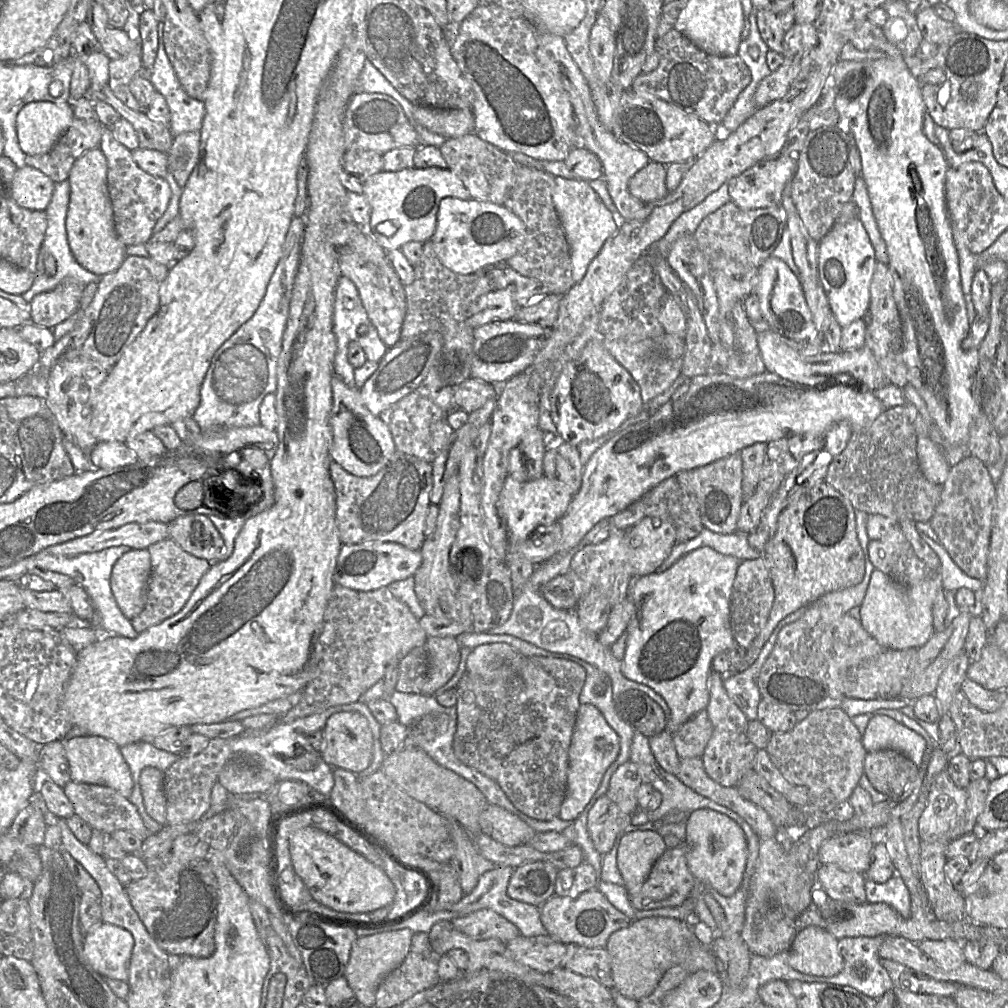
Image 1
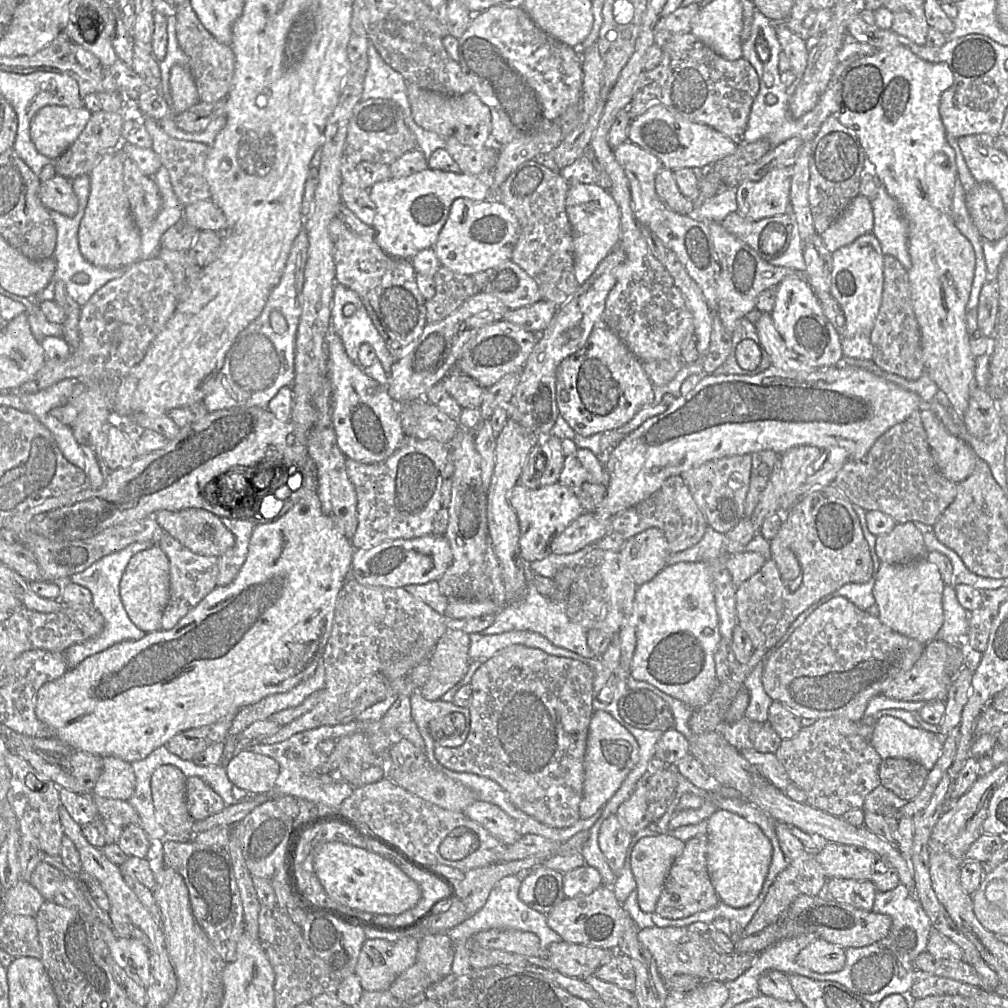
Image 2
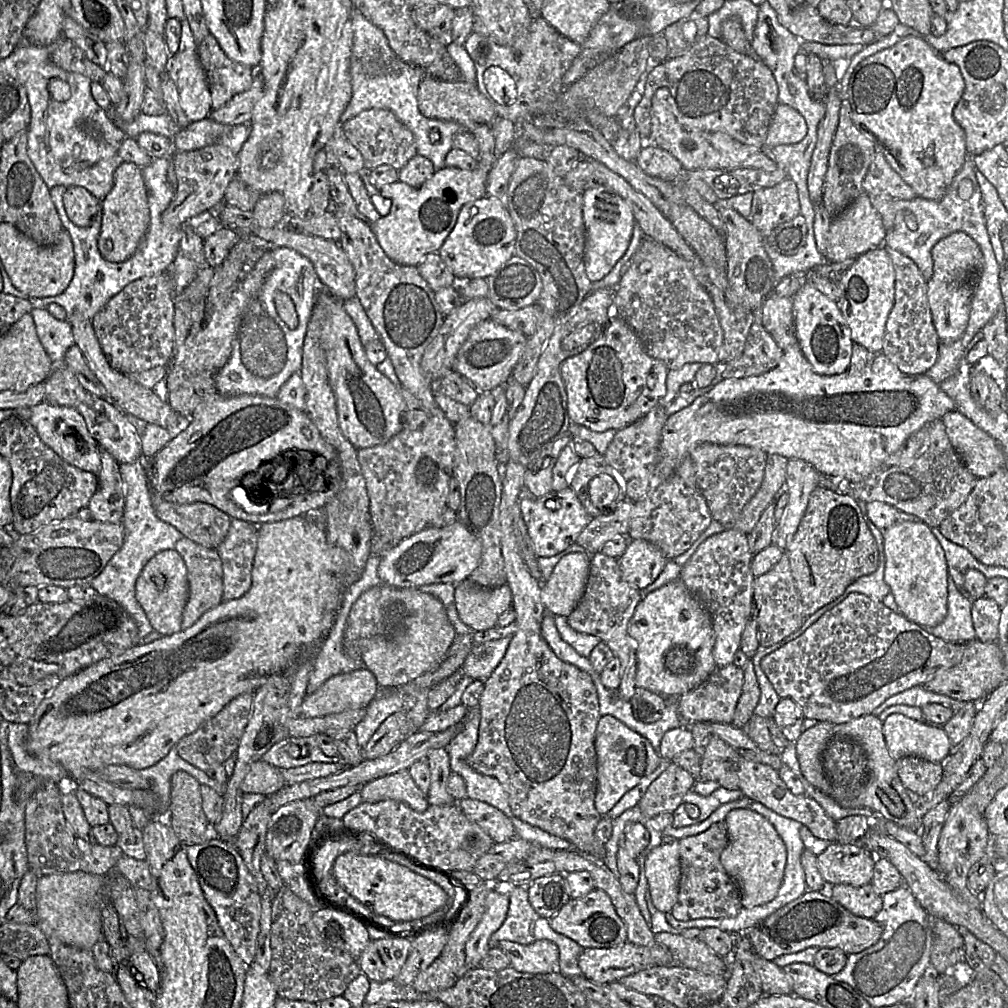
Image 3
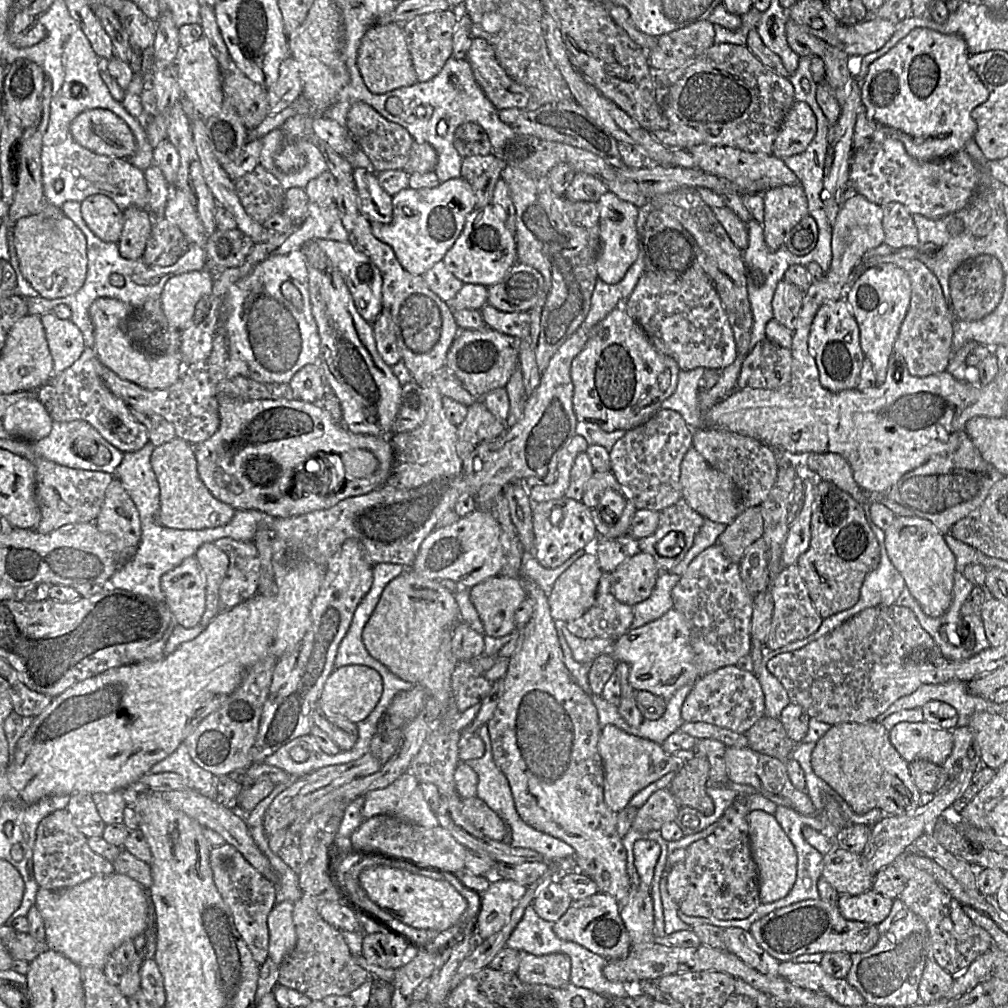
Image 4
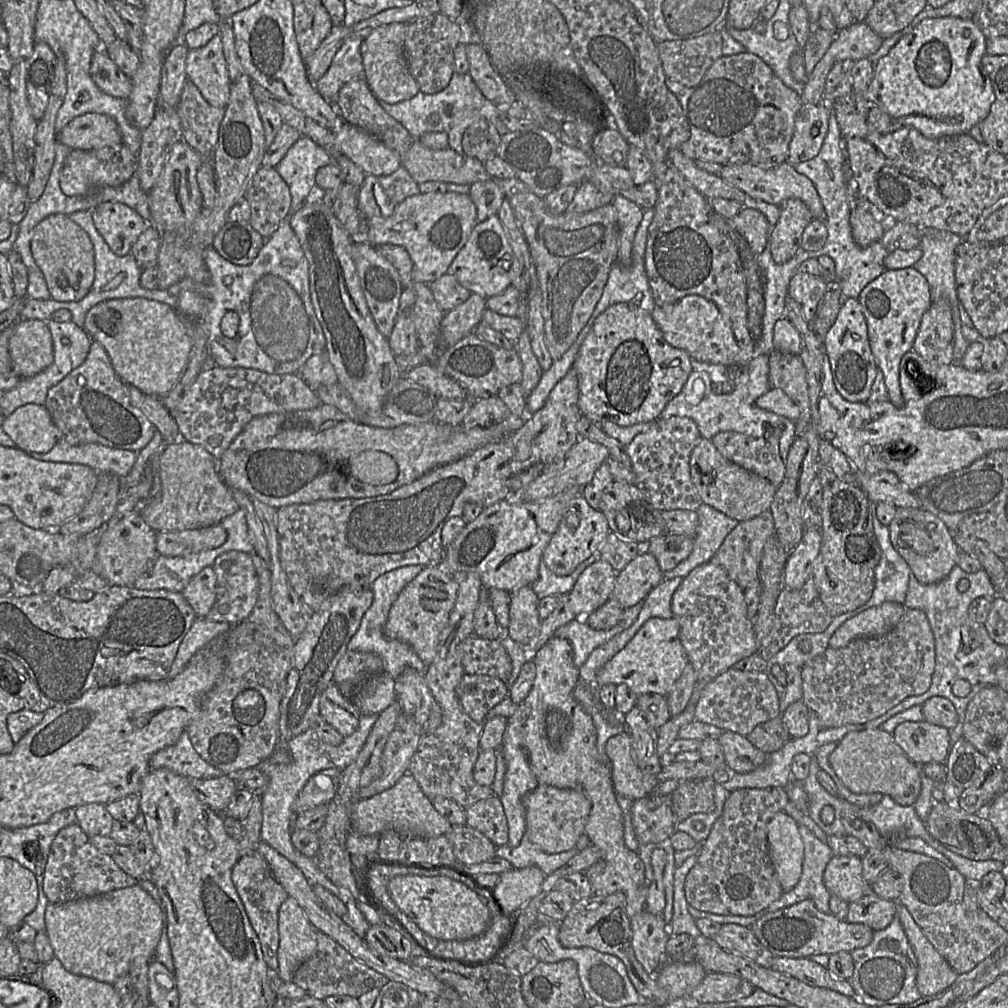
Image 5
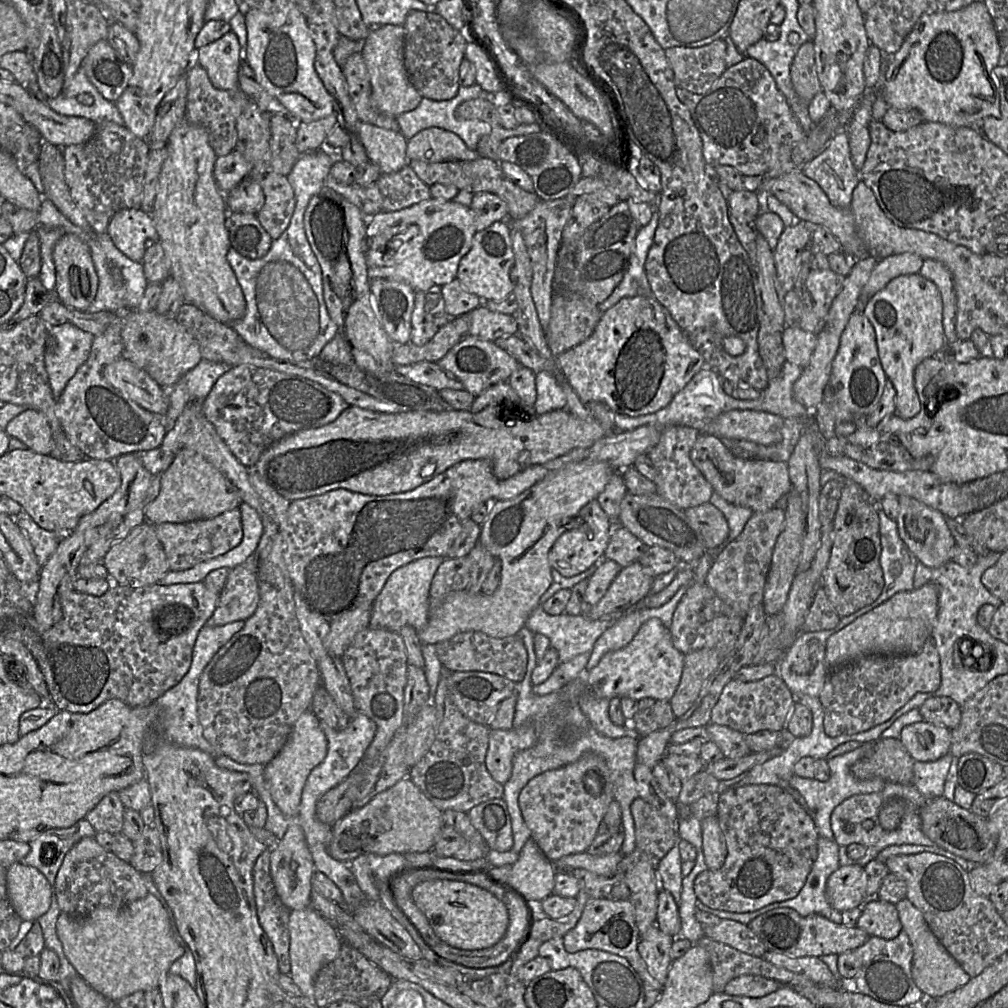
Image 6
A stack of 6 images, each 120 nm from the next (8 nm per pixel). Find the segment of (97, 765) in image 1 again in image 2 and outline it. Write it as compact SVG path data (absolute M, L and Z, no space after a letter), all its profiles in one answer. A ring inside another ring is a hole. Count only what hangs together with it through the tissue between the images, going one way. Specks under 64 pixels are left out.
M114 756L103 757L102 773L93 786L92 795L128 800L135 787L130 763Z

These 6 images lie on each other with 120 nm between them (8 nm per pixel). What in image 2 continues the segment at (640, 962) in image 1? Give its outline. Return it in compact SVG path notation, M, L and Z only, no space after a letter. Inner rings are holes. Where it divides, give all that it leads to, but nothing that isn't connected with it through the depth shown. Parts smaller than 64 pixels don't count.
M654 926L640 929L638 940L651 952L663 980L674 975L684 974L699 978L702 981L718 981L725 984L746 971L758 954L718 954L709 947L700 934L688 930L688 927Z

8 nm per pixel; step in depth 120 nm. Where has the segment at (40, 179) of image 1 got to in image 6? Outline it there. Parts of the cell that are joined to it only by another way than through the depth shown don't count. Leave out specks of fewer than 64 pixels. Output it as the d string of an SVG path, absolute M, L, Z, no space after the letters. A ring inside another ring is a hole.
M139 208L122 209L111 218L107 234L131 260L142 262L149 245L159 241L150 214Z

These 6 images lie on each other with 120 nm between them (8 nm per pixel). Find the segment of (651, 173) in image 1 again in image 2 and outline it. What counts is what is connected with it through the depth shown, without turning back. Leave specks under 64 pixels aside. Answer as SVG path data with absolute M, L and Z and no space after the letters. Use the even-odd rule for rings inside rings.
M662 168L657 173L655 191L669 209L680 214L695 215L697 207L694 201L686 198L679 190L673 170Z

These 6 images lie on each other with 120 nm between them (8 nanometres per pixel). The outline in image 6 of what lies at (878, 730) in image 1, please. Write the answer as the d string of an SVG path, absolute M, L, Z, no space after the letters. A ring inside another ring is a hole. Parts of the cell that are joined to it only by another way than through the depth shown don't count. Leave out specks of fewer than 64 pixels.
M923 720L905 726L900 740L913 760L935 761L950 753L951 730Z

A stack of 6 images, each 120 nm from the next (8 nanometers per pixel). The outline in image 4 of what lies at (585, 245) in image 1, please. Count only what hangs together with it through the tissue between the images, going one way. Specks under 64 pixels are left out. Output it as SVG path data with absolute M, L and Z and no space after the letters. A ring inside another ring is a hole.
M608 191L598 200L599 235L601 247L596 260L598 279L607 284L616 284L625 276L628 269L636 261L639 253L639 237L636 229L639 208L623 201L614 193Z

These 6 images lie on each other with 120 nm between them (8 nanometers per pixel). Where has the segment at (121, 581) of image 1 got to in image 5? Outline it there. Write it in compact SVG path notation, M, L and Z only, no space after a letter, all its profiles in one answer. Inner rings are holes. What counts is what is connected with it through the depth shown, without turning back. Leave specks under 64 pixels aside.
M205 567L181 591L197 619L205 618L213 606L216 598L216 581L212 567Z

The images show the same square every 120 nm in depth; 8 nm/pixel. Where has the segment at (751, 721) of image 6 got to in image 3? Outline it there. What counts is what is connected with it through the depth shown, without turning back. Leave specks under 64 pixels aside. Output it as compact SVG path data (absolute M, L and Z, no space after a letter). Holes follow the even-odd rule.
M733 663L724 667L716 667L705 681L679 697L678 709L680 716L688 724L695 722L732 724L743 682L743 668L737 667Z

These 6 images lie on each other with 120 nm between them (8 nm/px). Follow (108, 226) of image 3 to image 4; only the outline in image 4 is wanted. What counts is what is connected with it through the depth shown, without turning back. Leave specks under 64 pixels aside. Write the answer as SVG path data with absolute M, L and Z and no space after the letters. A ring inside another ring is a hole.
M129 207L123 210L124 225L118 241L119 253L126 259L143 258L153 222L147 210Z

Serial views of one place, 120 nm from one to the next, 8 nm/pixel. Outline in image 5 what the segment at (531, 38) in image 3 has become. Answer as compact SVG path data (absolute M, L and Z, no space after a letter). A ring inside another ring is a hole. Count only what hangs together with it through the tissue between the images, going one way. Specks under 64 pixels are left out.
M474 41L467 44L466 55L469 74L476 86L488 100L507 112L516 101L516 96L512 89L506 86L485 51Z

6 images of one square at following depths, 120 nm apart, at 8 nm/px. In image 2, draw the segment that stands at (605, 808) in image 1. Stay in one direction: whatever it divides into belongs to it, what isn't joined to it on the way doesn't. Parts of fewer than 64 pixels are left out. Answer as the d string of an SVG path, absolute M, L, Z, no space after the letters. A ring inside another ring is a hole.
M611 814L602 820L598 843L615 876L625 866L631 839L632 834L624 828L617 814Z

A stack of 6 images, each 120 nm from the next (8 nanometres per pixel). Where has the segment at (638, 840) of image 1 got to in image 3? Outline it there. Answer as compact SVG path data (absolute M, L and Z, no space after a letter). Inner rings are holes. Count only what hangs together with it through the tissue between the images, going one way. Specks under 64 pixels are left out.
M664 837L663 843L650 849L644 860L644 873L654 907L670 912L678 900L681 878L680 844L678 839Z

